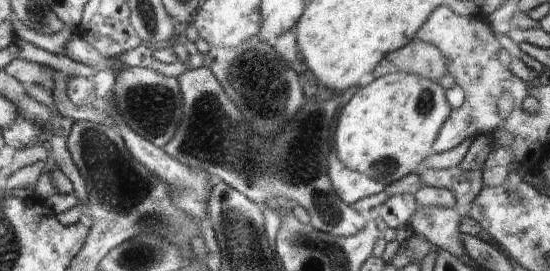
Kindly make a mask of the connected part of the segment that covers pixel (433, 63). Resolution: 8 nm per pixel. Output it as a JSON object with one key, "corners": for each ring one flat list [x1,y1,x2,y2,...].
{"corners":[[417,37,407,47,388,54,379,62,371,78,377,79,391,72,411,72,428,80,438,81,447,72,447,60,442,50]]}

